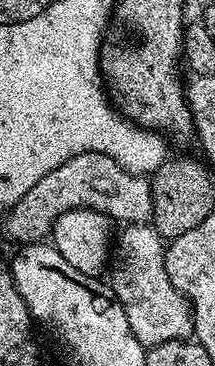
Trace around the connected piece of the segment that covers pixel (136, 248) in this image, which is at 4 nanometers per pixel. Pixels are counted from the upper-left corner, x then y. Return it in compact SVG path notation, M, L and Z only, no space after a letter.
M129 223L123 230L121 235L119 232L114 243L114 258L110 263L110 291L122 305L134 337L138 337L138 341L146 349L175 339L191 340L194 335L193 306L181 291L174 289L166 273L165 240L161 239L156 228L148 223Z

